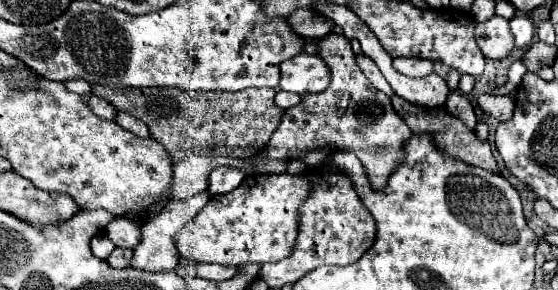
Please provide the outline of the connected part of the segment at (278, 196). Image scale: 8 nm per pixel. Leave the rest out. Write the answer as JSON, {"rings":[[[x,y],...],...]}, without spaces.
{"rings":[[[249,175],[235,191],[213,195],[177,233],[175,245],[181,257],[201,263],[237,267],[247,261],[281,261],[295,247],[295,209],[299,209],[303,193],[307,193],[307,181],[299,175]]]}

